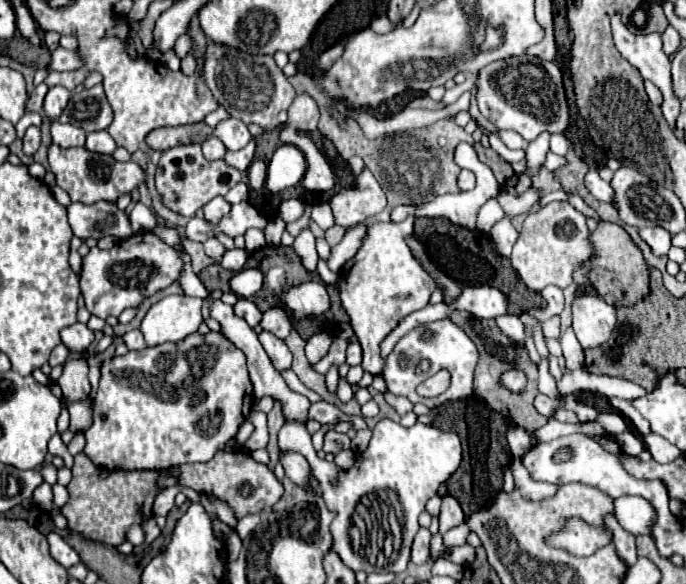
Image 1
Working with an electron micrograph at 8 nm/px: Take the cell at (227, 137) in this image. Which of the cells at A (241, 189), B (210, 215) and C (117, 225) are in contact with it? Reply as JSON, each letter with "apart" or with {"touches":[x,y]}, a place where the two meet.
{"A":"apart","B":"apart","C":"apart"}

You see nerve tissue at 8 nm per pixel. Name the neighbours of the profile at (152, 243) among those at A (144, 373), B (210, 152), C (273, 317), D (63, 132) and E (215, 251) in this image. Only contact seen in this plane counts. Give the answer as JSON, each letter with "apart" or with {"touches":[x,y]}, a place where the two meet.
{"A":"apart","B":"apart","C":"apart","D":"apart","E":"apart"}

